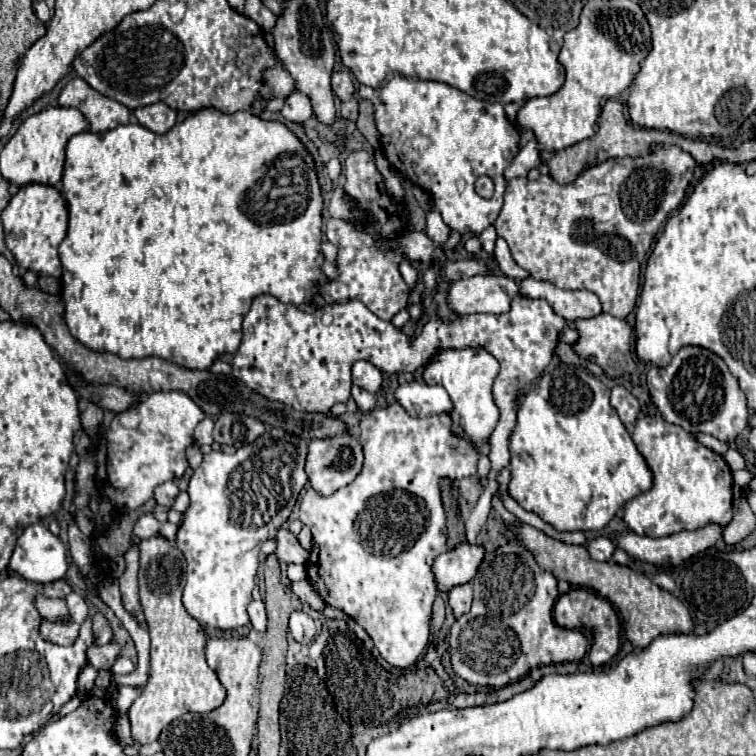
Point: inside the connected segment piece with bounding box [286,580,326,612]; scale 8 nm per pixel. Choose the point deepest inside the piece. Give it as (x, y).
(302, 589)

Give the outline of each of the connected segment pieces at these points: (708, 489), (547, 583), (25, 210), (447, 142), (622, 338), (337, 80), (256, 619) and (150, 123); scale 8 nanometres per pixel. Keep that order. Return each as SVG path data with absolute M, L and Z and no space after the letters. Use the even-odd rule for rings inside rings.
M660 414L638 418L634 424L632 440L654 474L654 486L652 490L632 498L624 506L624 522L628 524L628 528L632 528L636 534L658 538L676 534L680 530L696 530L710 522L726 526L732 520L732 472L720 454L706 448L680 426L668 424Z
M508 542L494 552L488 552L478 566L478 574L472 580L474 586L474 602L472 610L460 616L450 632L450 662L454 672L470 682L472 686L490 686L502 688L512 682L518 682L532 668L562 664L562 662L580 662L588 650L588 636L582 630L564 629L552 618L552 608L558 598L556 578L542 570L532 552L526 550L520 542Z
M30 184L22 186L2 210L2 224L6 244L12 250L16 262L24 270L34 270L40 276L60 276L62 264L58 258L58 246L68 230L68 206L66 198L56 186Z
M394 74L388 80L388 84L382 88L360 86L360 96L374 102L376 126L378 126L380 140L382 140L388 162L394 168L406 168L406 176L416 186L420 186L422 190L426 190L432 196L434 206L442 212L442 220L452 230L456 230L460 234L470 232L470 234L478 236L484 228L494 224L494 220L498 218L498 212L502 208L502 196L506 190L504 168L518 152L518 140L520 140L520 132L506 116L502 104L480 102L444 82L426 82L426 80L416 80L416 78L412 80L412 78L404 78L400 74ZM480 176L492 178L492 182L494 182L492 198L482 198L476 194L474 182Z
M602 312L598 316L586 318L586 320L578 318L578 320L574 320L574 324L578 330L578 340L572 344L572 348L580 358L586 358L586 360L598 364L610 378L618 378L618 376L634 372L636 362L630 352L632 328L628 326L626 320L620 320L620 318L614 318L614 316Z
M334 72L332 74L332 90L334 94L344 102L346 98L352 98L356 88L352 82L352 76L348 72Z
M252 600L250 602L248 616L250 616L250 624L252 624L254 630L266 632L266 610L264 610L264 602L262 600Z
M164 102L142 106L142 108L134 110L134 116L136 116L138 124L150 128L156 134L166 134L176 124L176 112L170 106L166 106Z

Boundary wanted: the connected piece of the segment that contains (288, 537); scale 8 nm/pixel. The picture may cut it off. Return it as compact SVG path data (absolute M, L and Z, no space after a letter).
M280 528L276 532L276 550L274 550L276 558L286 562L286 564L292 564L292 562L298 562L298 564L304 564L308 560L308 552L298 544L296 536L290 534L288 528Z

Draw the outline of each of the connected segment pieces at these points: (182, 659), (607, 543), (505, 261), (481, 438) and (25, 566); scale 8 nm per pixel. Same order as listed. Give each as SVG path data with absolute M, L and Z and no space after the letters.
M162 536L140 542L140 604L150 630L150 674L144 692L130 706L132 738L138 744L158 740L162 728L186 712L210 712L218 708L226 690L204 658L206 634L202 624L182 606L184 556L176 542Z
M604 536L590 540L590 542L586 544L586 548L588 548L590 556L592 556L594 560L598 560L598 562L606 562L606 560L610 560L612 554L614 554L614 550L616 550L614 542L612 542L610 538L604 538Z
M498 238L496 240L496 248L494 248L494 262L496 266L508 276L508 278L514 278L514 280L522 280L528 276L526 270L522 270L514 258L510 256L510 250L508 250L508 244L504 238Z
M440 348L436 350L434 358L424 366L422 374L426 384L444 384L446 392L450 394L450 400L454 402L454 410L450 414L454 420L454 430L472 440L482 454L490 452L486 440L494 432L500 416L500 410L494 404L492 396L492 382L496 374L498 374L498 360L486 348L462 348L462 350Z
M32 524L18 538L10 568L32 582L60 580L68 570L66 548L48 528Z

